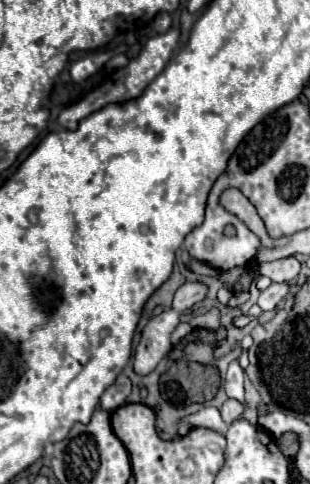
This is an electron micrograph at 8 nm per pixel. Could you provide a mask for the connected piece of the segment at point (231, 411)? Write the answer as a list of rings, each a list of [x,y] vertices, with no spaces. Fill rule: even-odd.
[[[227,400],[227,402],[221,406],[221,418],[223,418],[225,424],[235,422],[241,414],[243,414],[243,404],[237,402],[237,400]]]

